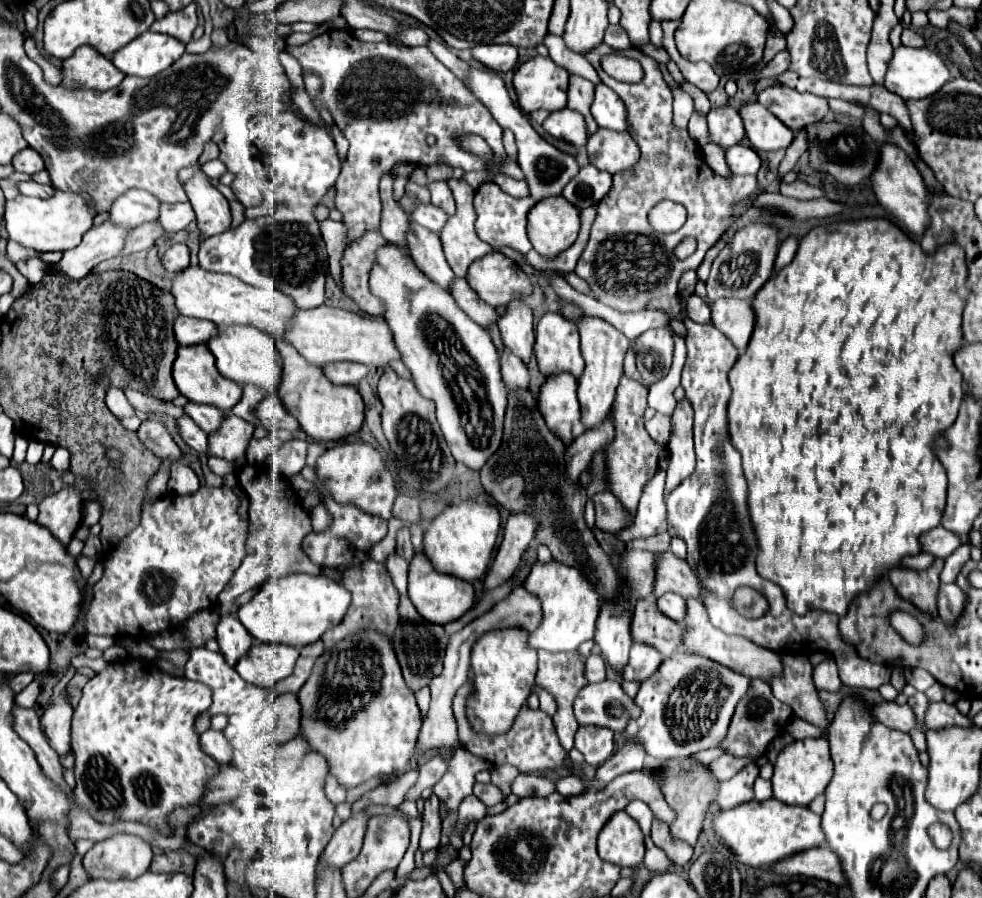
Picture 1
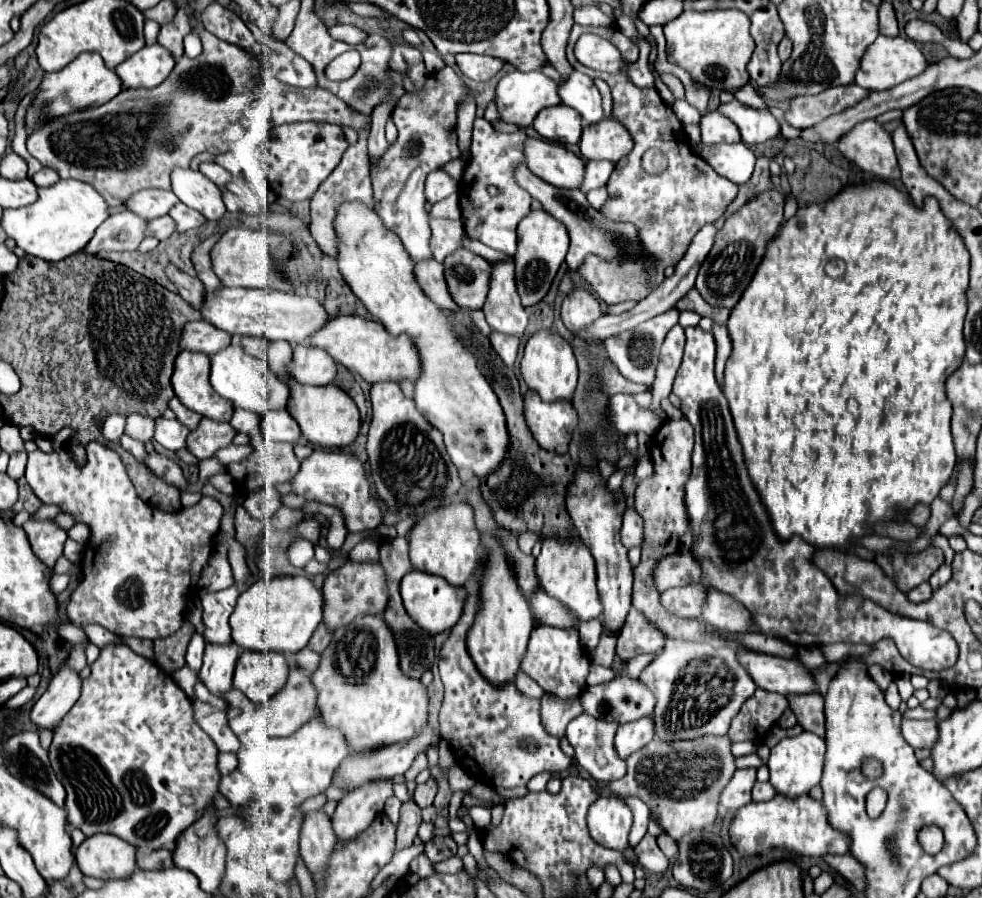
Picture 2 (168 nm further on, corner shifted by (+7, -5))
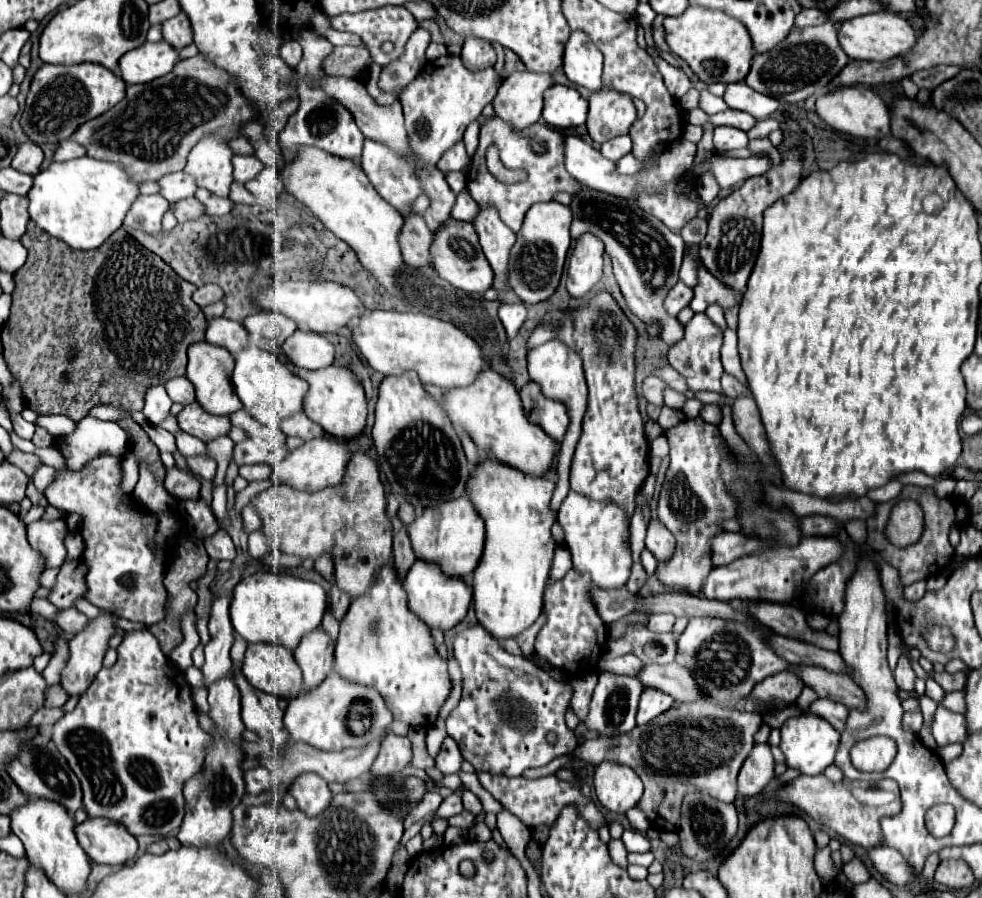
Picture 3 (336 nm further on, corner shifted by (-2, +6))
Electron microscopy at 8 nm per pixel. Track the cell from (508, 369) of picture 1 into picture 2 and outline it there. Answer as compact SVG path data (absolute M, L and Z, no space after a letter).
M493 331L491 337L489 337L489 341L491 341L493 351L503 359L503 363L505 363L507 367L513 367L513 363L515 363L515 359L517 359L517 349L519 349L517 337L505 337L503 333Z

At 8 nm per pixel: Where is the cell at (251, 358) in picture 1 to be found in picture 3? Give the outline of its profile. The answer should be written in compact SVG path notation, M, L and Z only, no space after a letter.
M250 346L238 354L234 354L236 368L232 374L232 382L238 398L244 404L244 410L262 424L280 424L282 420L302 412L302 402L308 392L308 384L292 374L274 354Z

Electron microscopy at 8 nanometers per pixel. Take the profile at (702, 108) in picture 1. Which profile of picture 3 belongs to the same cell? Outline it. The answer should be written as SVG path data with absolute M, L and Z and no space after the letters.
M718 126L714 128L714 148L720 150L734 150L734 148L746 148L748 136L746 132L738 128L728 128L728 126Z

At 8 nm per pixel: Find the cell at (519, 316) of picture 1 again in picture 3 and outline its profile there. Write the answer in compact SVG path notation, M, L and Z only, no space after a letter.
M480 206L480 212L472 220L472 224L480 238L480 246L496 274L494 288L496 290L508 288L506 262L510 258L510 246L514 246L516 234L508 226L504 226L494 206Z

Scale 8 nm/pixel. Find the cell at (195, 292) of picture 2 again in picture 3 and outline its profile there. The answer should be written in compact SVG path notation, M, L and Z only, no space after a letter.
M206 284L206 286L200 286L200 288L194 292L192 300L194 300L200 308L206 308L206 306L218 302L222 296L224 296L224 292L222 292L220 286L216 286L216 284Z

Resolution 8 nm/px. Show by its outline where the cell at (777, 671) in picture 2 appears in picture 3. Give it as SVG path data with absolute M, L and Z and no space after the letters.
M792 666L792 668L798 670L804 684L814 688L820 698L830 698L834 702L844 704L846 708L866 710L866 694L856 682L850 682L850 676L832 674L816 666Z

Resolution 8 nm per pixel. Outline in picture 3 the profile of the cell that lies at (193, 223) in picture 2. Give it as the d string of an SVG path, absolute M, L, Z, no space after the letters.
M200 188L196 192L196 198L206 206L206 214L208 216L226 216L232 208L234 208L234 202L230 198L222 198L222 196L216 196L212 194L210 190L206 188Z

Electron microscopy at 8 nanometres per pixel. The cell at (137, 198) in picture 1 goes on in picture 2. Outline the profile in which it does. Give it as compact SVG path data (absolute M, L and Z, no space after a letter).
M145 189L145 191L137 191L133 193L127 201L125 201L125 209L139 215L141 219L155 219L155 217L163 217L167 215L167 211L177 203L179 199L175 197L173 191L161 191L161 189Z

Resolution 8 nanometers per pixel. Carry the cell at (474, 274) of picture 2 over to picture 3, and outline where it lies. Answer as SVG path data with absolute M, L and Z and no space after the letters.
M454 218L446 220L446 224L442 224L438 232L434 232L434 240L430 246L430 262L440 274L440 278L448 280L452 286L460 290L484 294L488 288L492 288L494 272L486 262L482 248L478 246L478 236L474 234L474 228L470 222L462 222Z

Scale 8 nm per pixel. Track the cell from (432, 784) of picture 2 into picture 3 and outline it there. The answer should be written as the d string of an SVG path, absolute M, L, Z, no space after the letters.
M446 736L442 742L442 748L436 756L436 768L442 774L458 774L460 764L462 764L462 754L460 754L456 742L450 736Z

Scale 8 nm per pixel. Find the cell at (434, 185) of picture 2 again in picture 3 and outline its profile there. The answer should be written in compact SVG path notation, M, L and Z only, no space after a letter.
M456 142L450 150L446 150L446 154L442 154L442 158L438 160L438 168L442 172L446 170L462 170L462 166L468 162L468 156L466 156L466 150L464 150L464 142Z

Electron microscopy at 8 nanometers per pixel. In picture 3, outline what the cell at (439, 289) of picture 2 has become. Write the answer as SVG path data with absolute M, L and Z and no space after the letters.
M410 214L404 216L404 226L398 236L400 248L402 248L402 258L406 264L418 268L418 266L430 266L430 242L432 242L432 232L428 230L424 218L420 214Z

